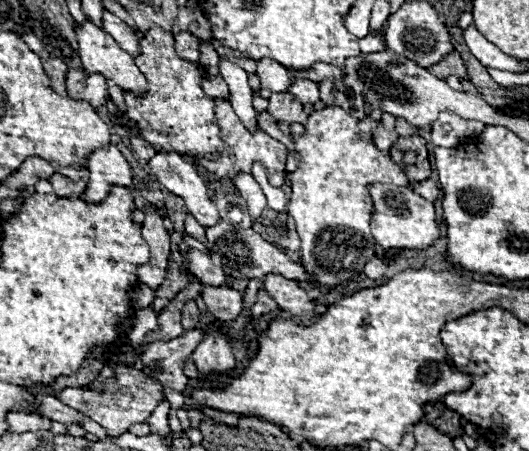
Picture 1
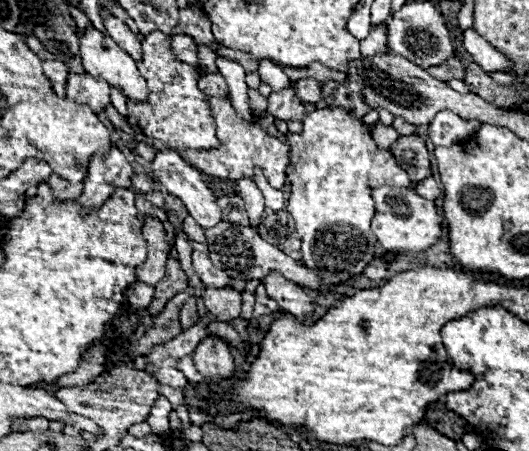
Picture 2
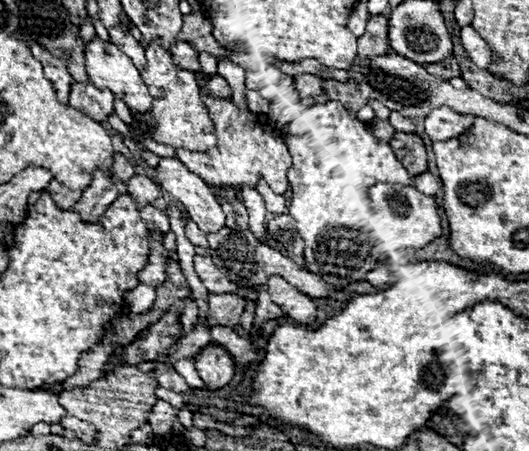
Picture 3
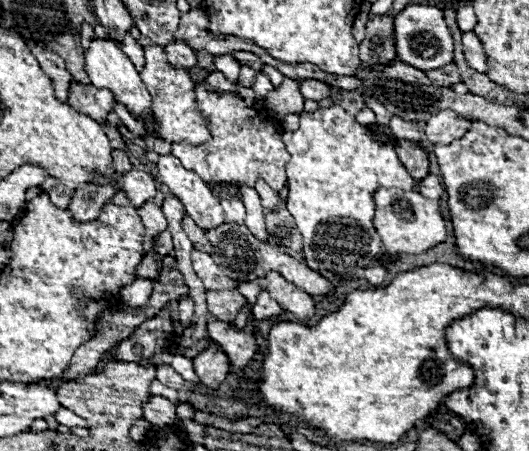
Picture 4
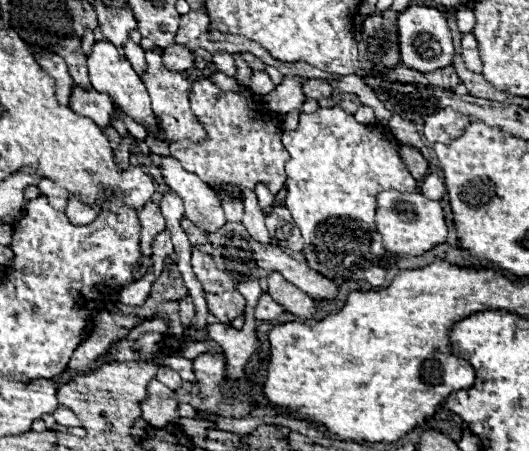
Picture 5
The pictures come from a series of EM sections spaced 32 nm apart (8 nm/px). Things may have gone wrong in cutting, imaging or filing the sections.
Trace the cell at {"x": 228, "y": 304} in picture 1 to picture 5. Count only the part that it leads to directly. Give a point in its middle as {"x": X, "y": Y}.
{"x": 226, "y": 307}

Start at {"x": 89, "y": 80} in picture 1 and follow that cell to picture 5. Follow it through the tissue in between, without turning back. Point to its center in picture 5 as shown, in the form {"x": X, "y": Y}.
{"x": 99, "y": 107}

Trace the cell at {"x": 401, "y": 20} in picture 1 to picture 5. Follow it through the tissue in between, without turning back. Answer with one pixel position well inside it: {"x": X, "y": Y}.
{"x": 426, "y": 44}

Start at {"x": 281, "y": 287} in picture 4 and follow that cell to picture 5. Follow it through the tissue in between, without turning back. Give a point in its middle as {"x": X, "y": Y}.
{"x": 294, "y": 301}

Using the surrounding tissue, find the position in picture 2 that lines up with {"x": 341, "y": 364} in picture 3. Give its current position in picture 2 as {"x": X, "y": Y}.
{"x": 339, "y": 360}

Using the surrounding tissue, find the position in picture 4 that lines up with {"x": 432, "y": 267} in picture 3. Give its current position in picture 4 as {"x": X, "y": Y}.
{"x": 435, "y": 271}

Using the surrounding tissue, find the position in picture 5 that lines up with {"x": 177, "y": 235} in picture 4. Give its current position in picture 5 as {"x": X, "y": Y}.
{"x": 177, "y": 235}

